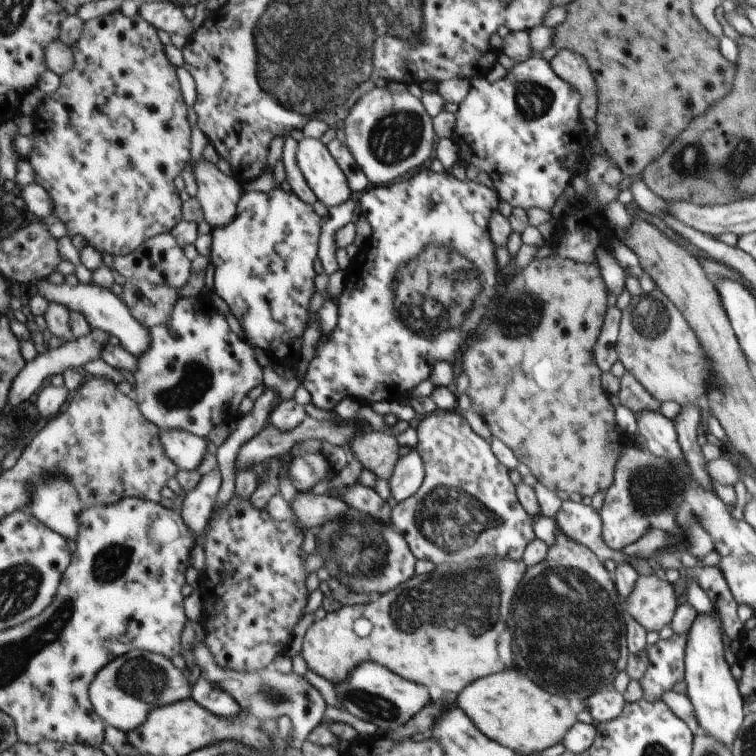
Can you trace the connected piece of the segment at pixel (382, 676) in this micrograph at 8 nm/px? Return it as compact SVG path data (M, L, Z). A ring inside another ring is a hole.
M359 663L342 683L334 685L341 706L349 714L372 722L378 730L394 731L430 704L427 687L408 681L377 663Z

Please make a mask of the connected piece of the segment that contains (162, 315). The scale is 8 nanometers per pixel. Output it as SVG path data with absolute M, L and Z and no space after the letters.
M127 280L122 300L133 316L149 328L168 325L175 305L181 300L179 289L171 285L154 285L149 281Z

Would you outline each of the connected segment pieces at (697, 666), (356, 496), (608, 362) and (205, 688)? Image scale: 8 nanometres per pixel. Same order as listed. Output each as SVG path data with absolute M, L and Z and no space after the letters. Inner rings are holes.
M699 613L691 623L686 634L684 646L684 675L687 684L685 696L690 700L698 722L699 731L711 735L728 747L735 741L737 728L742 726L743 698L737 692L737 683L733 680L729 666L723 660L723 642L721 642L721 621L714 613Z
M356 481L352 485L349 485L347 492L339 498L345 501L351 509L371 515L382 523L389 524L390 522L391 509L385 499L382 500L373 489L365 487L362 482Z
M607 306L603 315L603 322L599 329L599 338L593 344L594 361L598 362L599 370L609 371L615 360L618 360L615 352L621 311L615 306Z
M200 675L193 689L193 699L199 705L208 708L214 715L229 718L242 712L240 706L229 694L219 687L213 686L212 682L203 675Z

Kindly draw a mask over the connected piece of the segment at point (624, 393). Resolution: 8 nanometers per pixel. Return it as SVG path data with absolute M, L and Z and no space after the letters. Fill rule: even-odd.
M627 371L619 379L619 390L616 394L621 405L629 408L633 414L637 411L658 411L660 402L654 399Z

